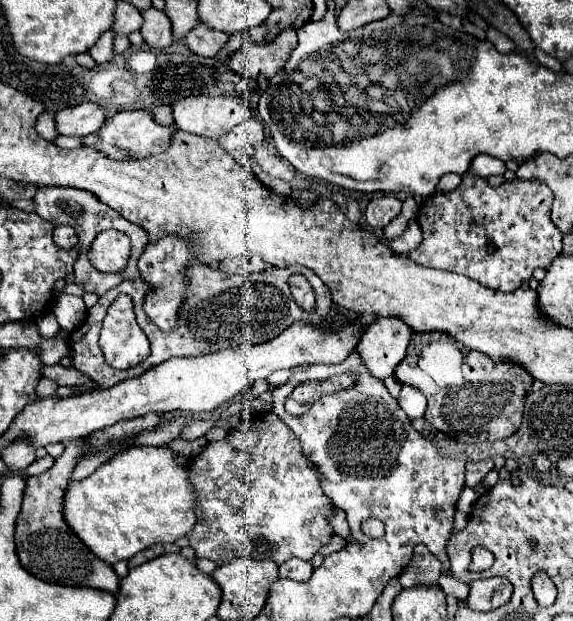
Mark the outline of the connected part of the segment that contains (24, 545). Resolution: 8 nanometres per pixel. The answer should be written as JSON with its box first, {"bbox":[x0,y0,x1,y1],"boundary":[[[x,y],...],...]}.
{"bbox":[16,440,120,594],"boundary":[[[86,440],[66,444],[66,450],[60,458],[56,458],[54,466],[38,476],[28,478],[28,486],[24,492],[22,510],[16,524],[16,548],[20,564],[40,580],[64,584],[64,586],[90,586],[98,590],[108,590],[112,594],[120,588],[120,578],[114,568],[102,560],[98,560],[78,538],[76,534],[64,526],[62,520],[62,496],[70,484],[70,474],[76,460],[82,456],[86,448]]]}

